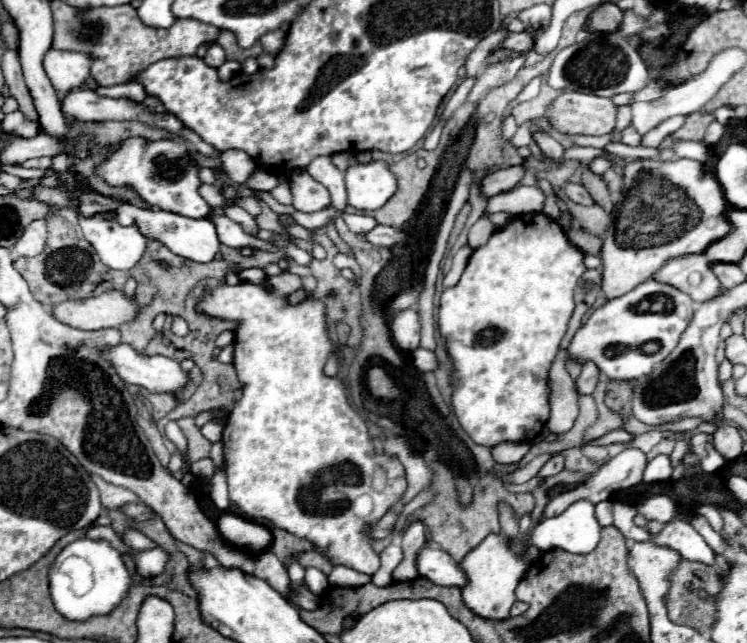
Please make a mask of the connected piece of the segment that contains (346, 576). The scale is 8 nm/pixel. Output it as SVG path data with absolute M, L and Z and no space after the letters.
M336 565L330 573L330 585L332 587L362 587L370 581L368 575L362 575L350 567Z

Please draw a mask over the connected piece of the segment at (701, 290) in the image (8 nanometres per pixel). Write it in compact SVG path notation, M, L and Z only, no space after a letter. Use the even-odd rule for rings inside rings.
M704 253L674 257L666 261L654 277L688 293L698 303L710 301L726 291L720 285L718 277L712 273L710 263L706 261Z

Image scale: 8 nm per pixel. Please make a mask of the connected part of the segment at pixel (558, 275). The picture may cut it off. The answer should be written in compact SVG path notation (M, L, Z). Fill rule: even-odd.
M544 213L518 215L472 253L458 285L444 289L438 329L452 359L452 407L458 423L474 443L494 447L502 441L528 441L544 429L552 393L548 373L574 311L574 287L586 271L582 259L584 255L566 239L556 221Z

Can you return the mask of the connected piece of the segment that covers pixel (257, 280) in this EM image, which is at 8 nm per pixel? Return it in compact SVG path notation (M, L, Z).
M244 269L240 275L240 281L244 283L252 283L252 285L264 285L264 289L270 289L268 283L266 283L266 273L262 269Z

